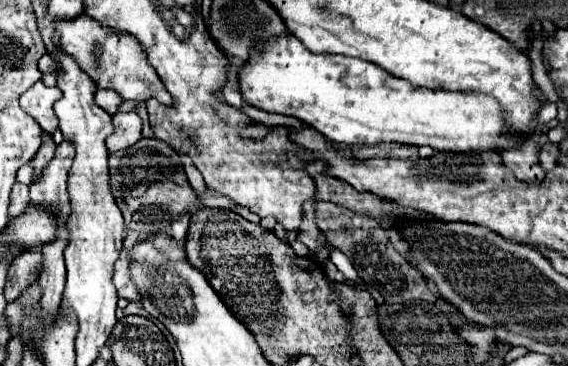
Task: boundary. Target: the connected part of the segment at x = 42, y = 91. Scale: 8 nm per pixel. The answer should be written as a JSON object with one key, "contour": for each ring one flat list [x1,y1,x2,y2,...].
{"contour":[[37,81,19,97,23,111,27,111,41,125,41,129,49,133,53,133,59,123,53,113,53,103,57,99,61,99,61,91,57,87,47,87,43,81]]}

